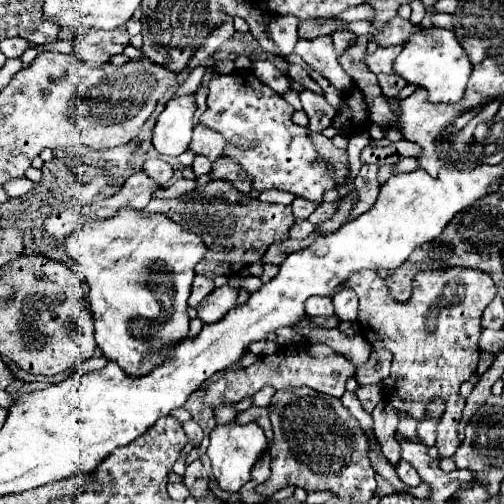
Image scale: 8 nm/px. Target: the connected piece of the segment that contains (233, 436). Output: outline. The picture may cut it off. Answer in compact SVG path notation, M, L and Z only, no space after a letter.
M226 423L226 425L216 425L210 431L210 447L208 447L208 457L212 461L212 473L218 481L218 485L226 491L238 491L250 481L252 467L262 459L264 451L268 449L268 439L258 423Z

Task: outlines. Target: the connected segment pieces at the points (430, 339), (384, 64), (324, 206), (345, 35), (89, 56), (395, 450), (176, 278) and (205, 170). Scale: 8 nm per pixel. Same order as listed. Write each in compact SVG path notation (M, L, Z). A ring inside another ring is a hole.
M448 267L444 271L420 271L416 273L412 281L412 295L408 301L392 301L384 281L374 271L360 271L350 281L344 281L344 285L352 287L360 299L360 311L358 311L358 323L362 335L370 341L374 349L388 349L394 357L392 371L388 381L384 381L384 395L386 401L396 411L406 411L416 419L426 417L426 403L430 403L434 397L444 399L446 411L444 417L436 421L438 439L436 447L440 451L440 457L452 457L458 449L458 425L462 421L462 409L464 399L460 397L460 385L476 373L478 365L478 335L482 331L480 327L480 315L486 309L486 305L496 297L496 285L490 279L488 273L482 273L480 269L470 267ZM450 335L460 335L454 343L450 343Z
M392 45L392 47L382 47L376 49L372 55L366 55L366 65L370 65L370 69L378 75L378 73L392 73L392 63L398 57L398 53L402 51L402 47Z
M320 203L318 209L308 217L308 221L314 223L314 225L316 223L322 223L322 221L330 219L334 215L334 211L336 211L336 203Z
M334 31L332 33L332 43L334 43L336 55L342 55L356 43L356 35L352 31Z
M88 29L84 39L76 41L76 55L90 65L104 65L114 53L122 53L130 43L130 35L122 35L120 29Z
M384 435L384 441L380 441L380 445L382 445L384 457L388 457L388 461L390 461L392 465L396 465L396 463L400 461L400 447L396 445L394 435Z
M122 207L114 217L92 219L82 227L72 231L64 241L66 253L78 263L78 271L84 275L90 291L90 311L94 317L96 343L108 361L116 361L132 377L140 377L156 365L156 357L144 357L148 349L158 349L160 345L172 345L180 337L188 335L188 297L194 279L194 265L206 255L206 243L182 229L164 213L144 213L140 209Z
M203 155L195 156L192 169L194 171L194 174L196 178L208 174L211 171L212 168L212 162L210 159Z

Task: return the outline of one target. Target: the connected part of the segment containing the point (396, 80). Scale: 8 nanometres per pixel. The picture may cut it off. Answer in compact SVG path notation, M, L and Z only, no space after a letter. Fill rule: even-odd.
M378 75L378 85L380 85L382 93L388 99L392 99L406 87L406 81L400 75Z

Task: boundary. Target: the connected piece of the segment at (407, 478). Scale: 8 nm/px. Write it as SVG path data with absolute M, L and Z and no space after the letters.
M400 461L400 463L398 463L396 473L398 473L398 477L400 477L406 485L410 485L410 487L420 485L420 475L418 475L418 473L416 473L416 469L414 469L412 465L408 465L406 461Z

